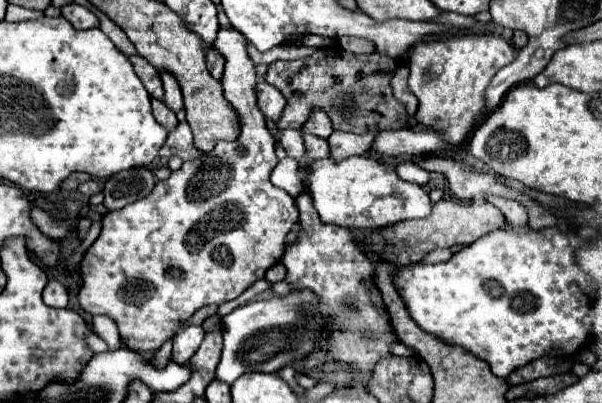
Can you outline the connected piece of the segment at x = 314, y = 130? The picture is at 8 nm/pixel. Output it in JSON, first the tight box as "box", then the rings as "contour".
{"box":[303,108,333,138],"contour":[[[313,108],[313,112],[311,112],[309,120],[305,122],[303,130],[311,132],[315,136],[321,136],[321,138],[329,138],[329,134],[333,132],[333,124],[329,122],[327,112],[321,112],[321,108]]]}

